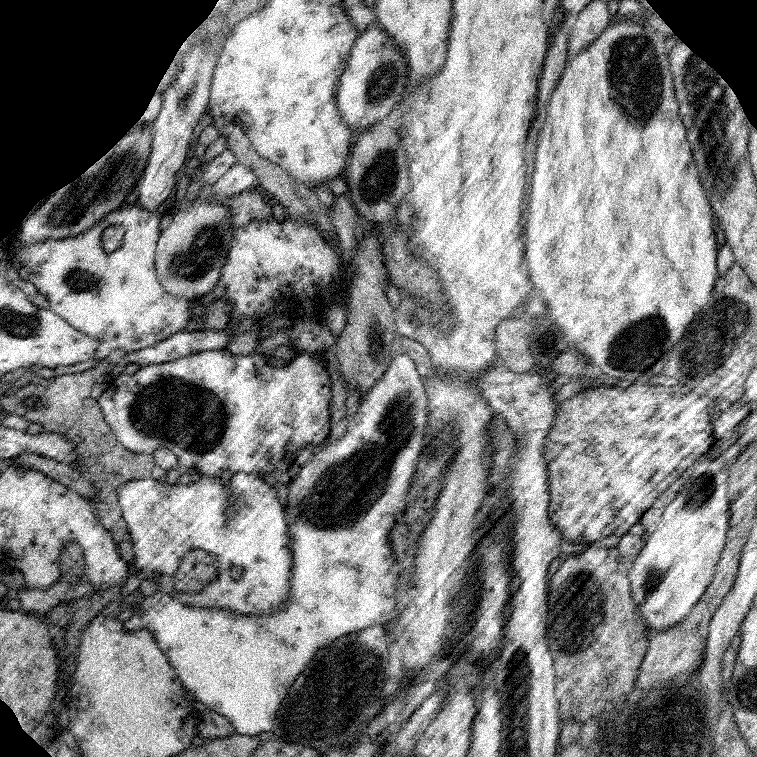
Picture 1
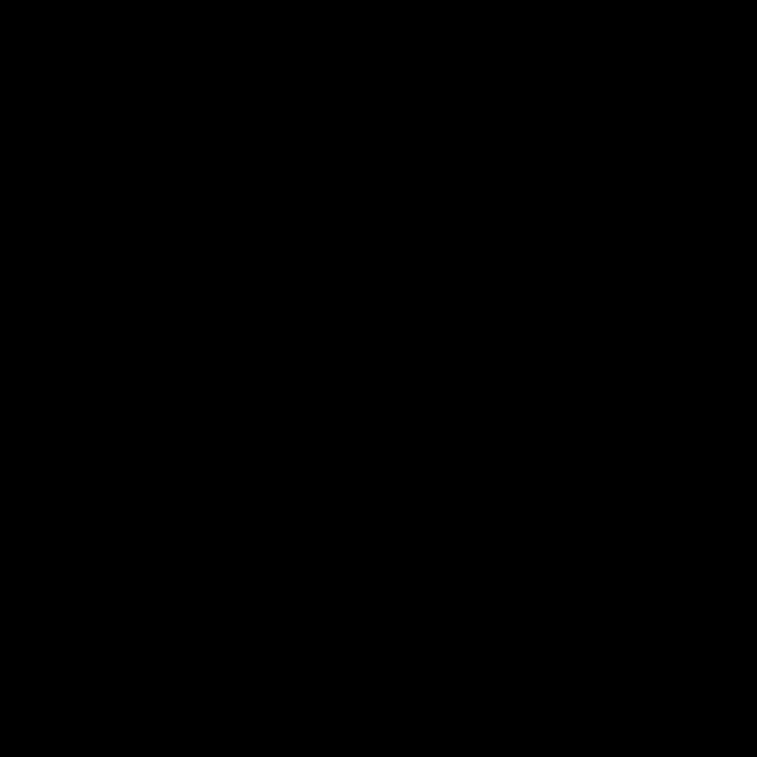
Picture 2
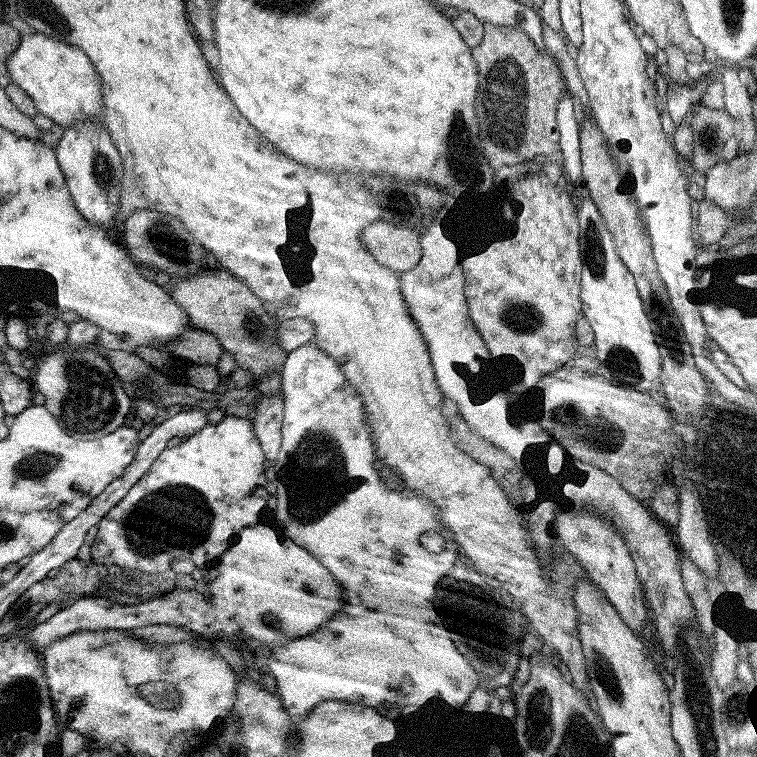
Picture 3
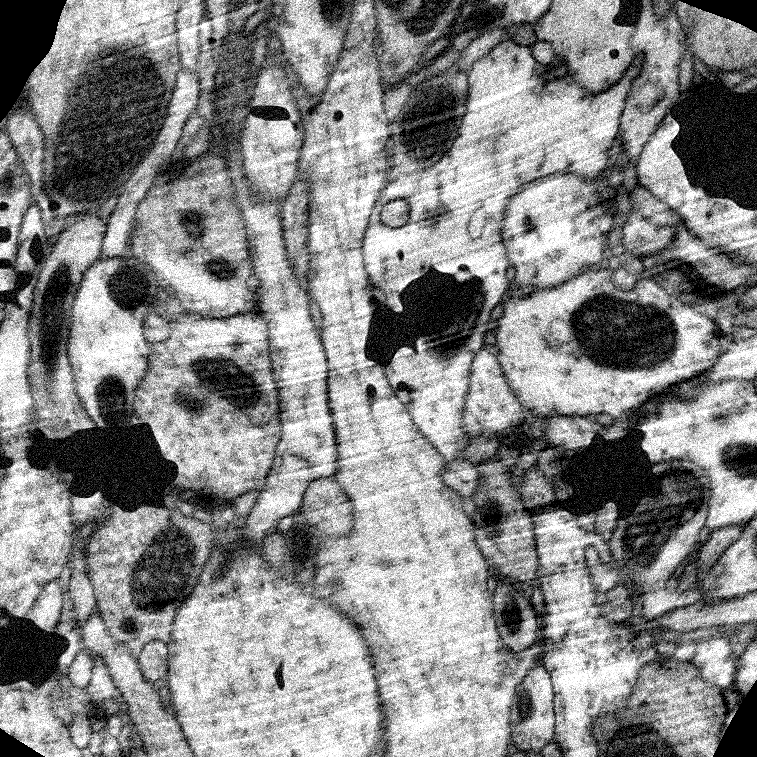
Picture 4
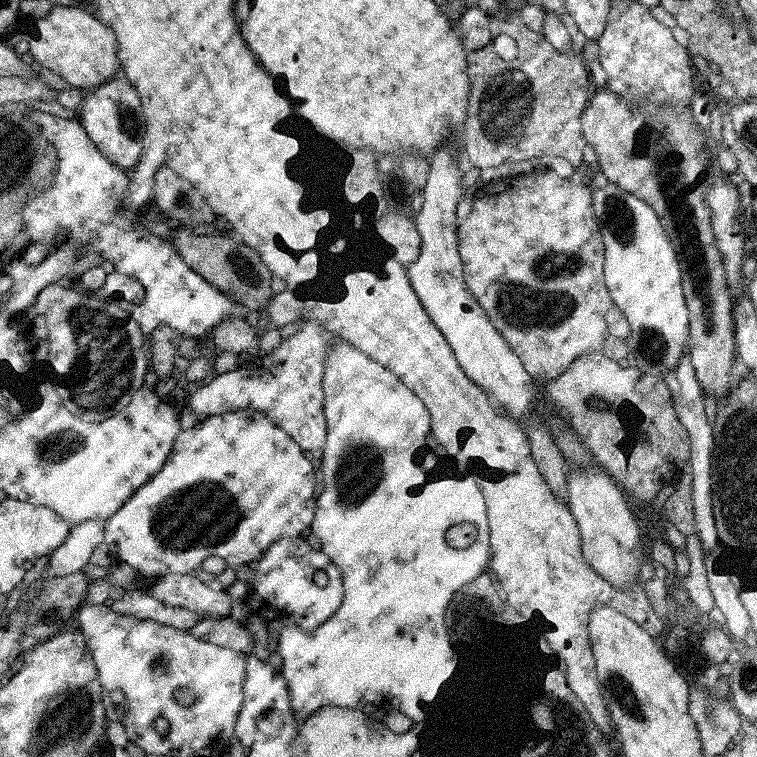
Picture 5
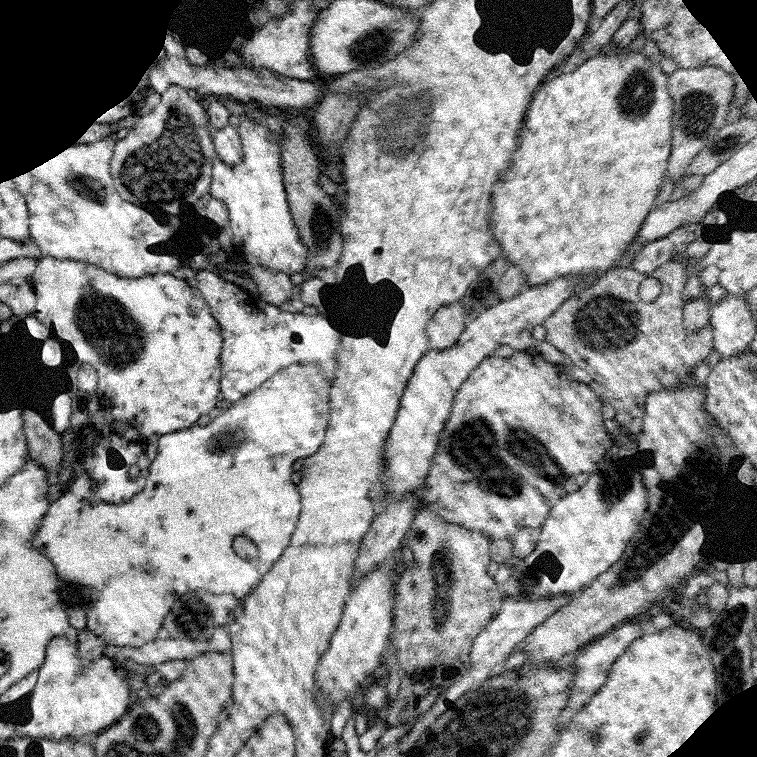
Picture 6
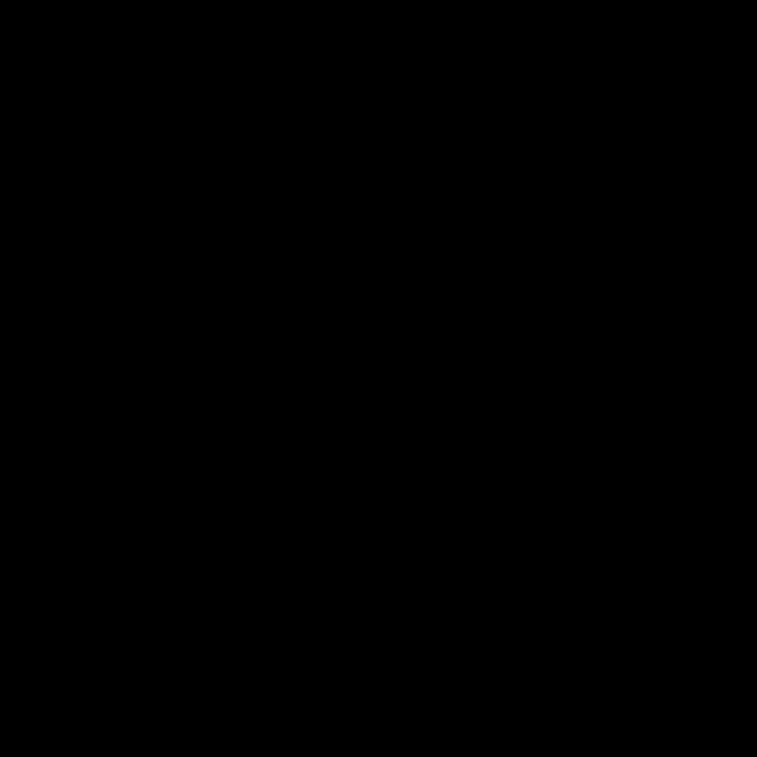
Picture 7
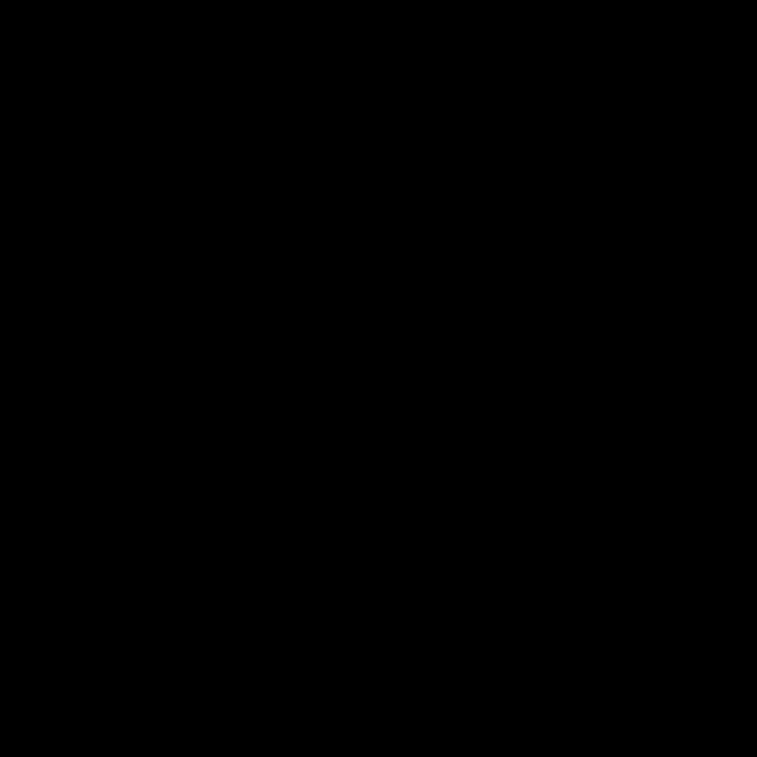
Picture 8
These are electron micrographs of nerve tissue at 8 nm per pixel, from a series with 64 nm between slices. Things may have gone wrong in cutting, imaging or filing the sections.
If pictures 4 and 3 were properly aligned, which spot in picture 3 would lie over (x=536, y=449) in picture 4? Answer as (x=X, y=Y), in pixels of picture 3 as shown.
(x=220, y=390)

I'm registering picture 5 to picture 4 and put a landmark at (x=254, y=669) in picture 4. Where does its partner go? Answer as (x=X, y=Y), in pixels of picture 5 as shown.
(x=384, y=72)

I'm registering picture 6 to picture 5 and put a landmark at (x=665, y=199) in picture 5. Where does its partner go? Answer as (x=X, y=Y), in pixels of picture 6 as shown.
(x=660, y=518)

